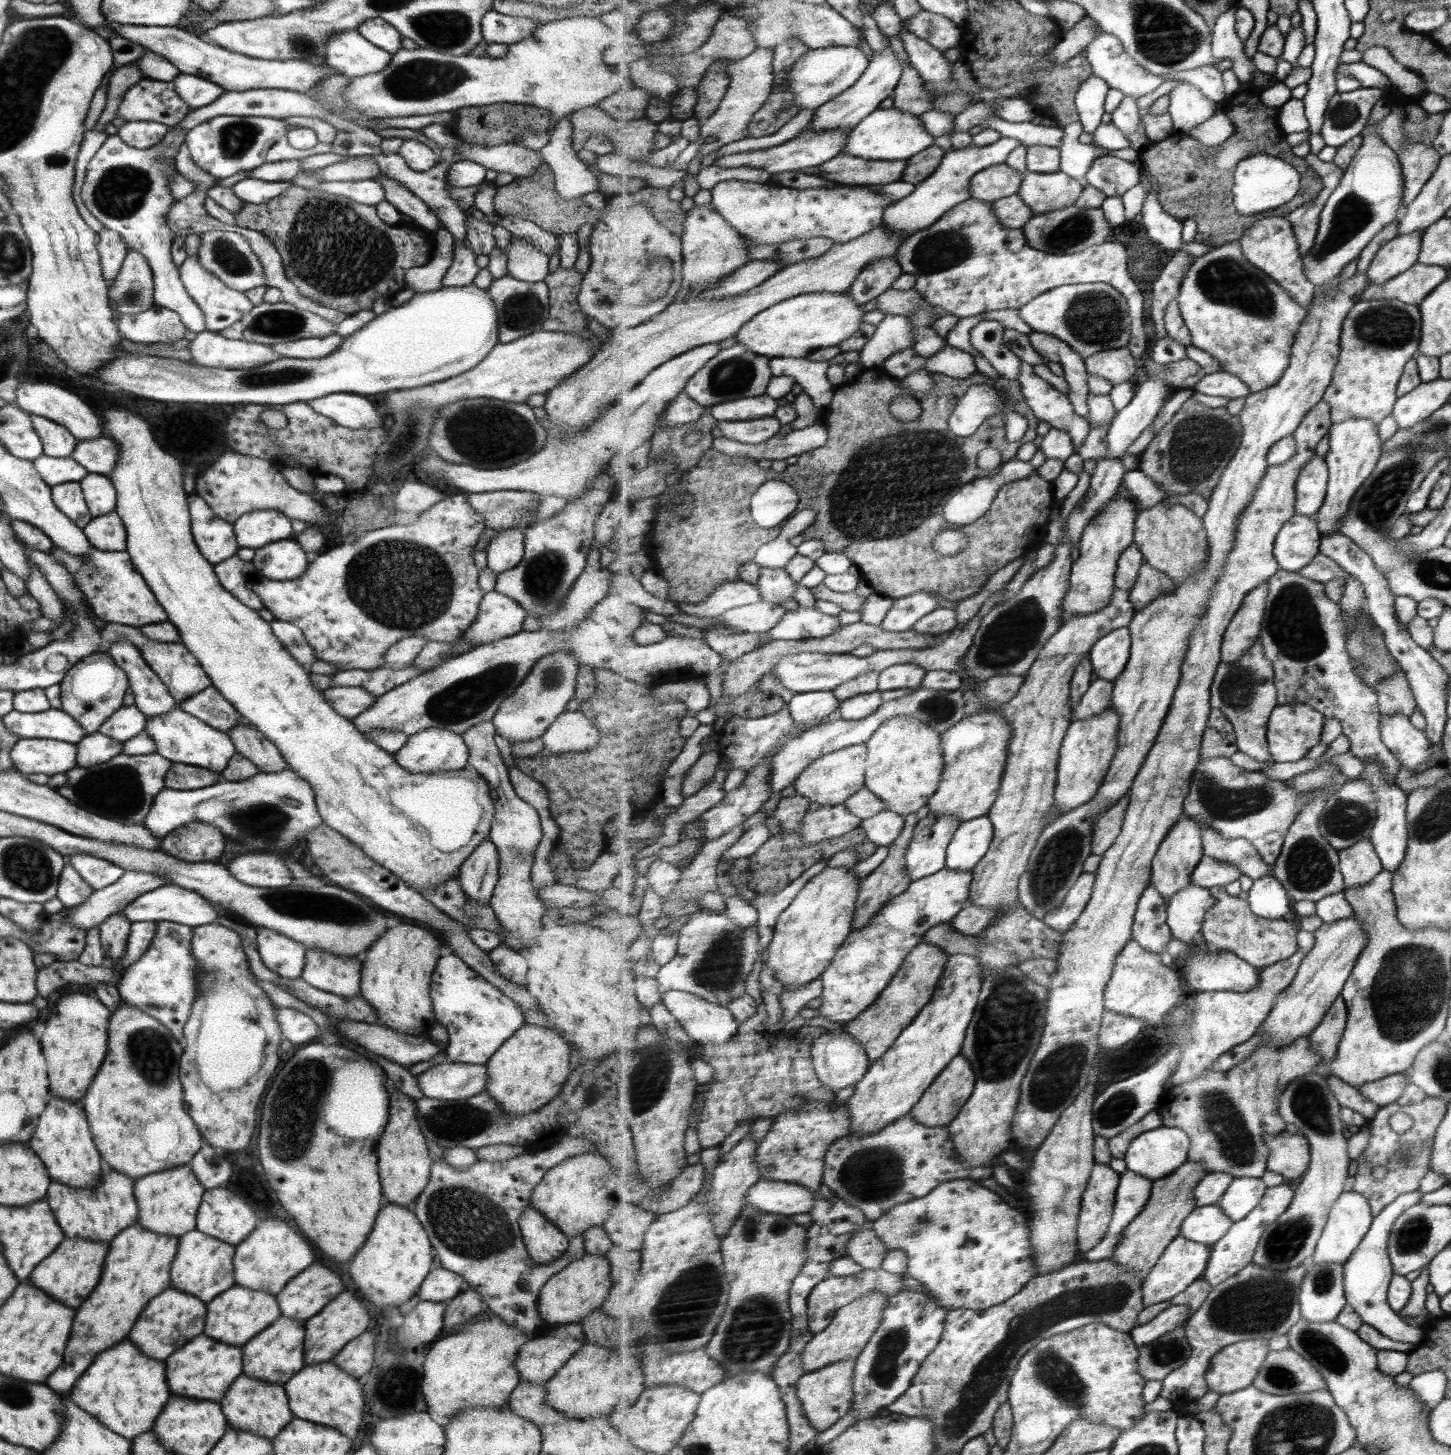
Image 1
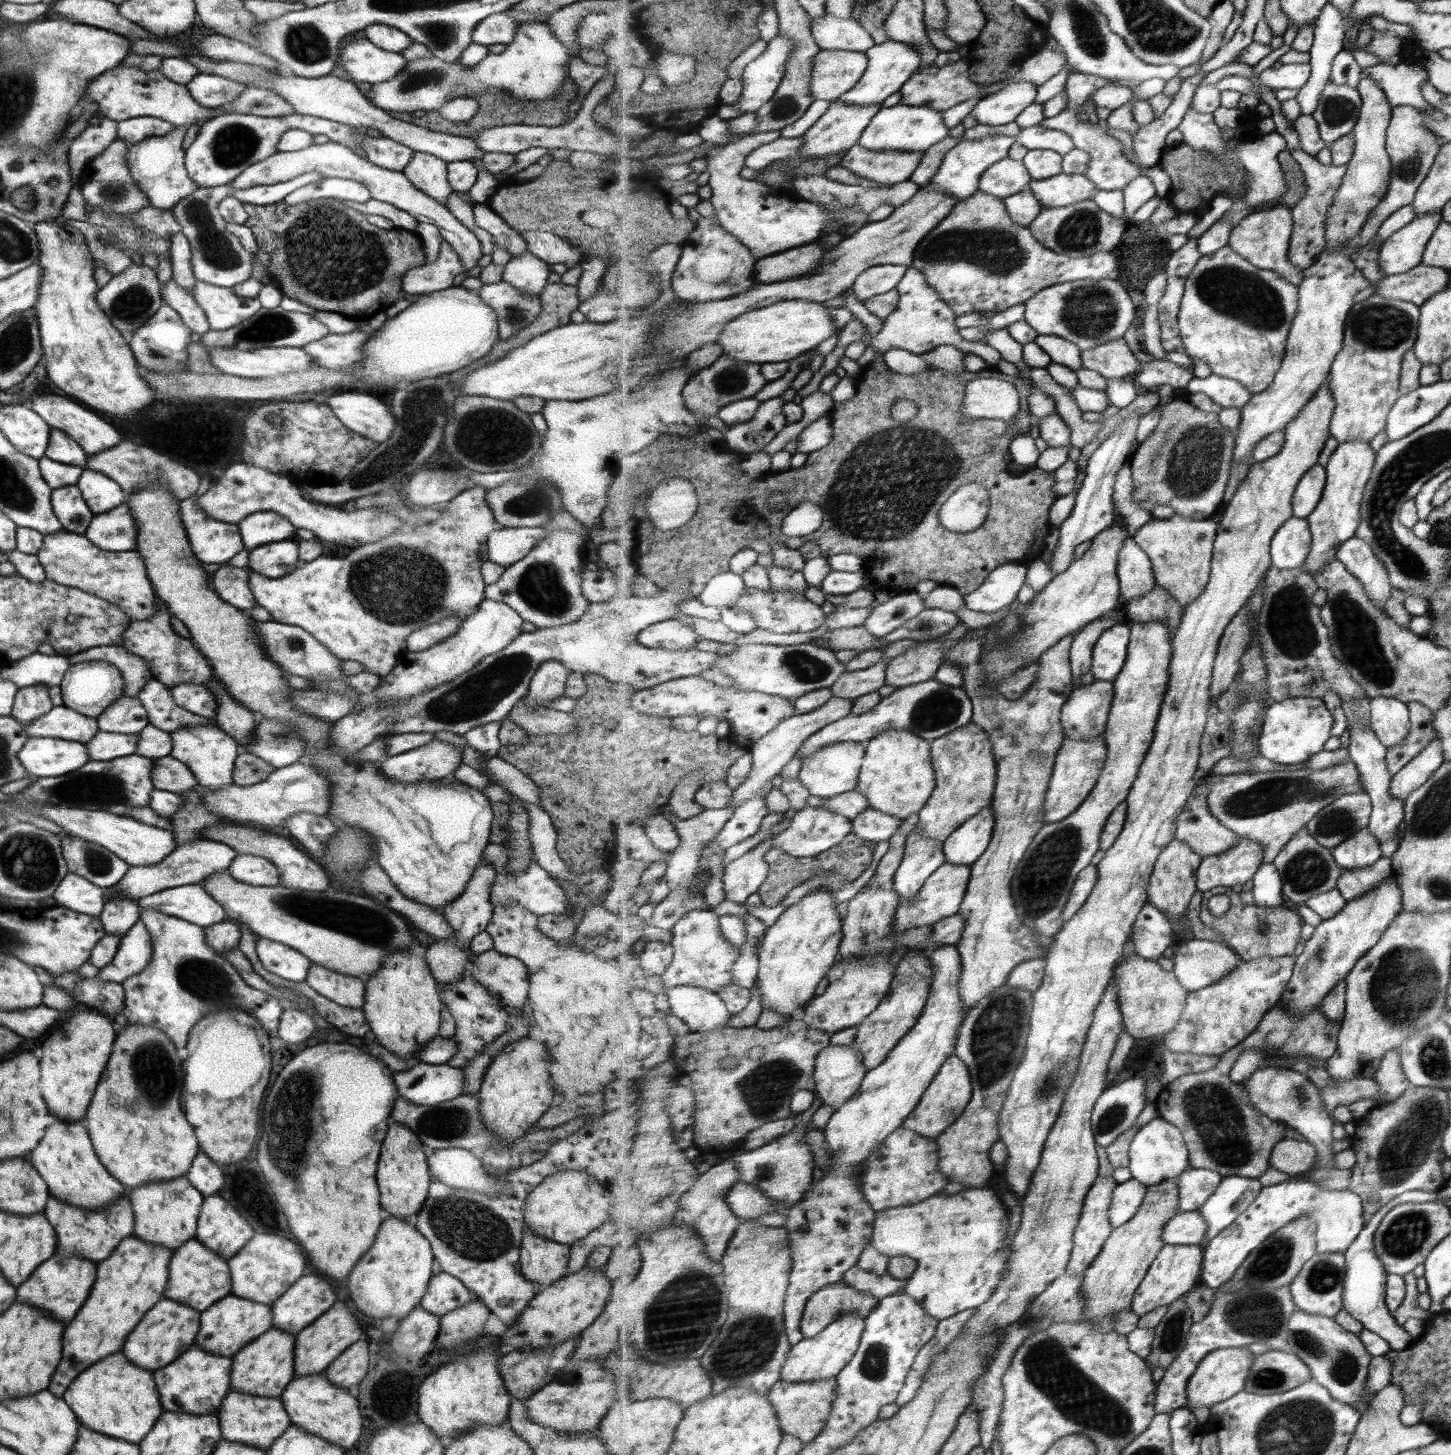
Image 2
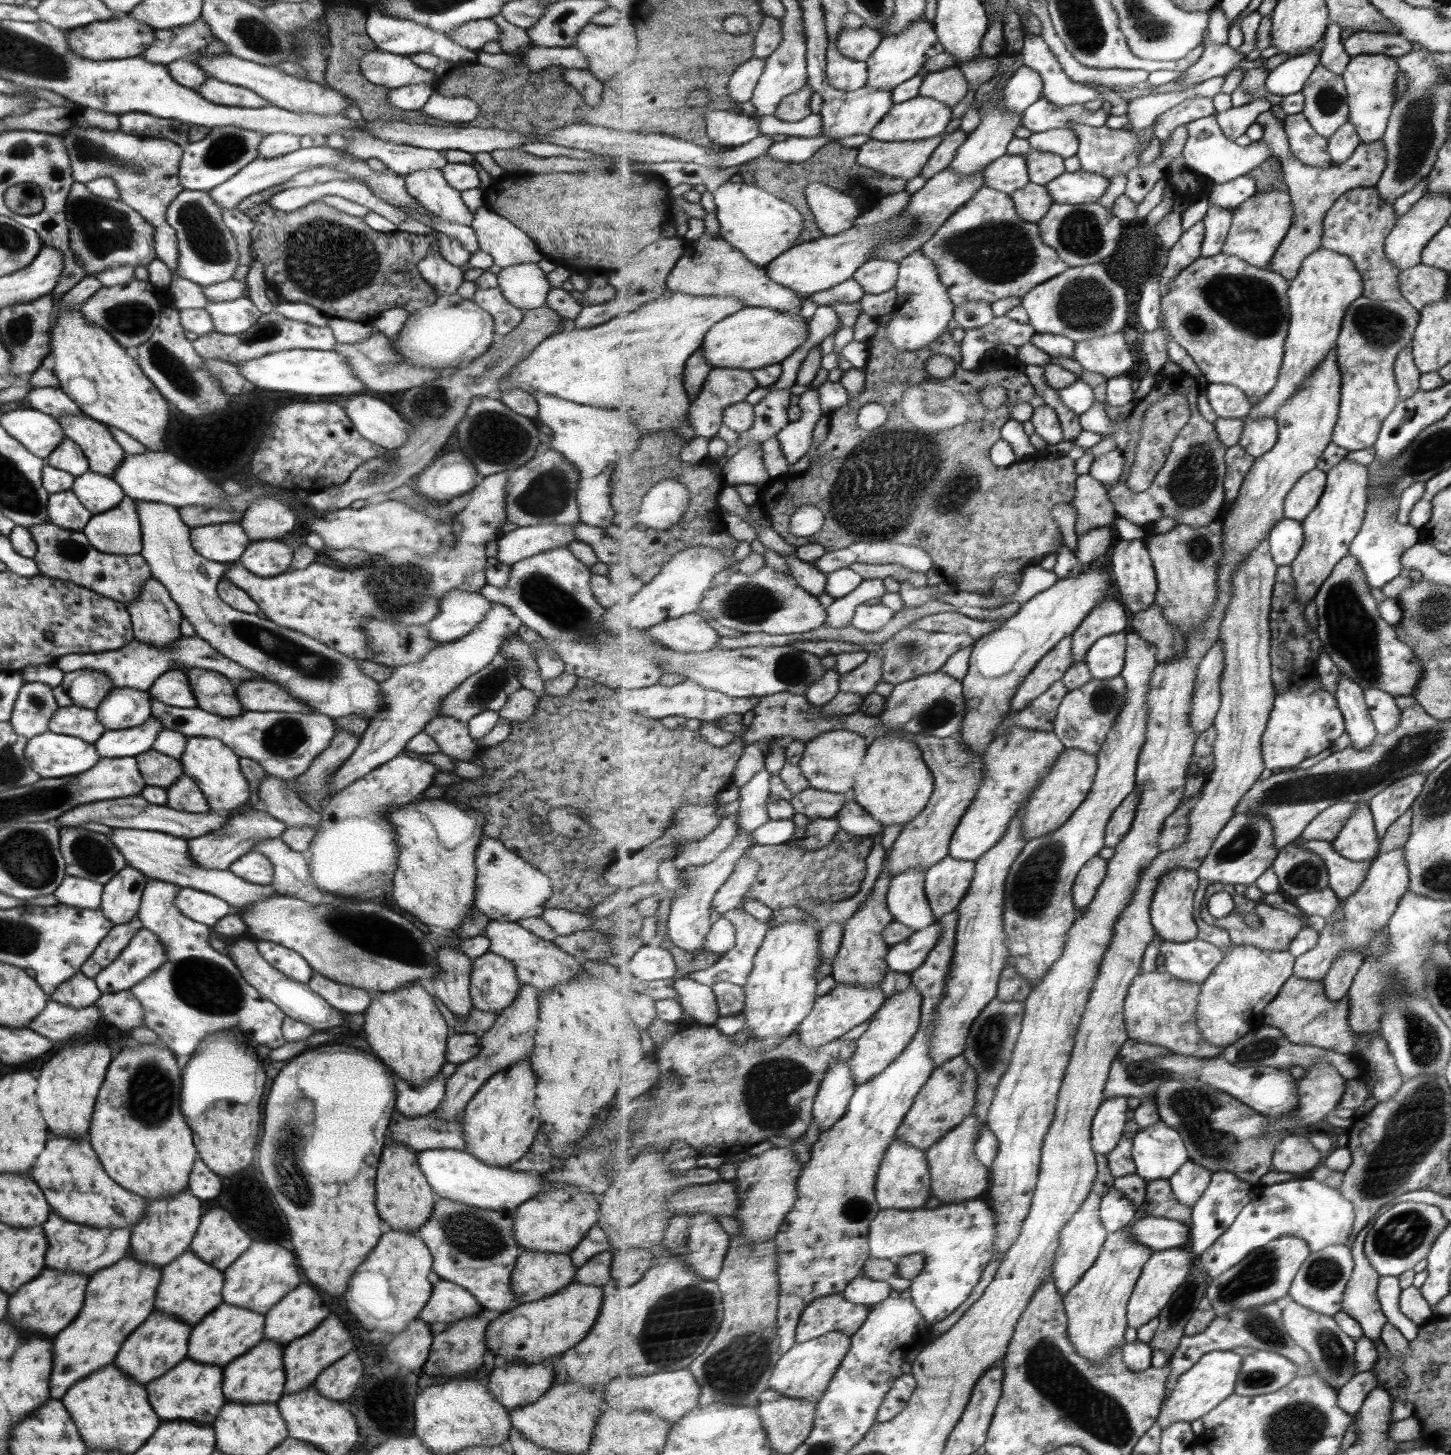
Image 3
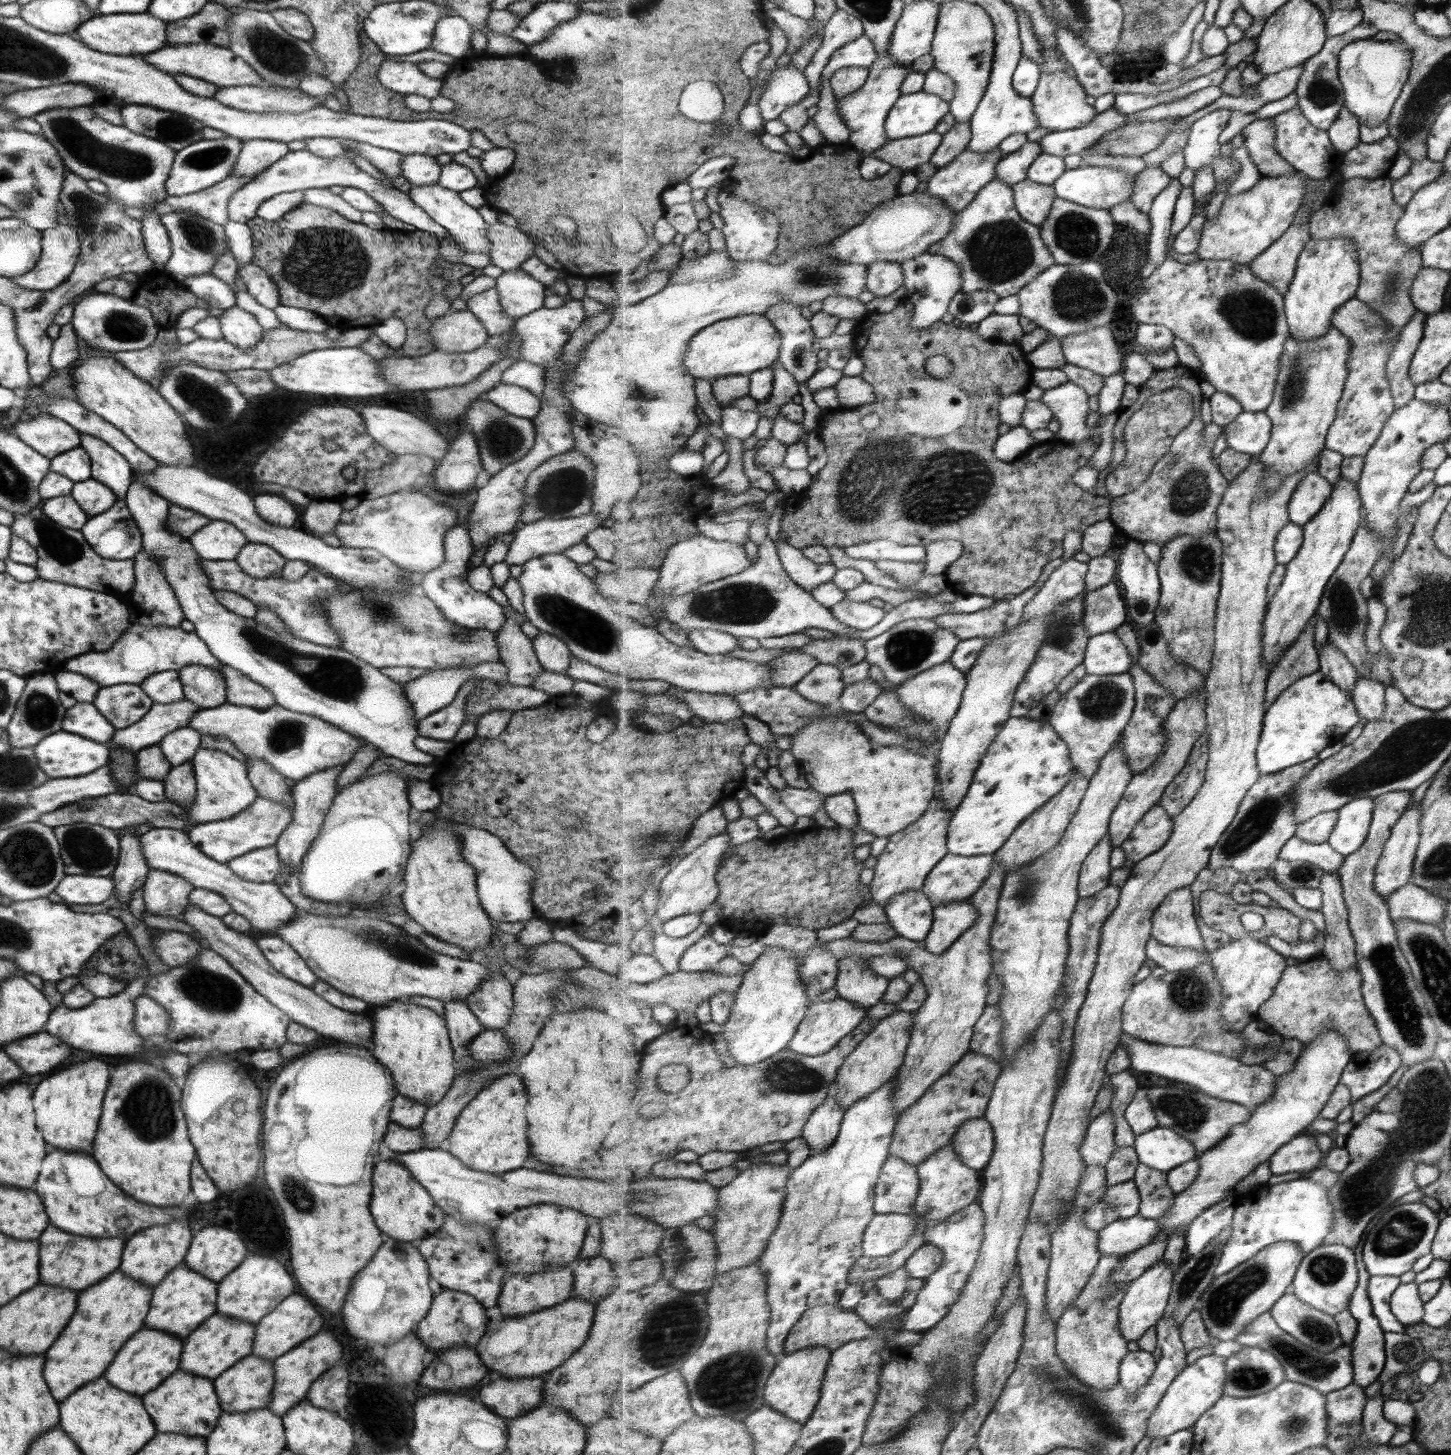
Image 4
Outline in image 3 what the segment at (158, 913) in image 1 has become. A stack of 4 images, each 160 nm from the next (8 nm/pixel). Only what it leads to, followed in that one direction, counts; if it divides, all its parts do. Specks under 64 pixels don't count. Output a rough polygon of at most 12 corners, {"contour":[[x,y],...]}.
{"contour":[[180,888],[174,903],[210,928],[230,911],[223,900]]}

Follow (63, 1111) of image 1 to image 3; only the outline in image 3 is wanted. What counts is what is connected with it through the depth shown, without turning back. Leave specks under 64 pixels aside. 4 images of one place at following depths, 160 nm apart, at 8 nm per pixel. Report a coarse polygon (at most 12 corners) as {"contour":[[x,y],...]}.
{"contour":[[87,1137],[53,1138],[31,1178],[59,1218],[130,1228],[147,1200],[105,1176]]}

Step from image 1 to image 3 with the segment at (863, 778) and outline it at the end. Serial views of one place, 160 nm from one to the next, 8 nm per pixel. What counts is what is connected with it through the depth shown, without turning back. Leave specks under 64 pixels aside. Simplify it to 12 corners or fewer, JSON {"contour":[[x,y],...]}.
{"contour":[[832,730],[805,743],[799,766],[815,790],[851,793],[868,742]]}

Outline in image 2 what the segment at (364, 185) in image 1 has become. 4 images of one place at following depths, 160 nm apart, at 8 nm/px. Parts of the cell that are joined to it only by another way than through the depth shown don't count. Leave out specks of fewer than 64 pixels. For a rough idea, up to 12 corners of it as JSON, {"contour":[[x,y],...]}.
{"contour":[[335,177],[296,188],[287,206],[317,198],[364,203],[360,182]]}

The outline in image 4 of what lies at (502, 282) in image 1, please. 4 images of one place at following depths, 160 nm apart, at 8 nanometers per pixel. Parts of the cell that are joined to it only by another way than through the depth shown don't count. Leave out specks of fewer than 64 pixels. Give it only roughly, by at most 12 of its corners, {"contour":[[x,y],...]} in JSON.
{"contour":[[494,288],[465,301],[485,333],[513,330]]}

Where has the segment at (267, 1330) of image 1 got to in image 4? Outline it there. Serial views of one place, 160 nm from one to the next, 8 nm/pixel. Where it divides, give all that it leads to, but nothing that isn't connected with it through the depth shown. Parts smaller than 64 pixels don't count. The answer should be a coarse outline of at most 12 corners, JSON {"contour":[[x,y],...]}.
{"contour":[[250,1354],[212,1385],[222,1412],[263,1409],[272,1361]]}

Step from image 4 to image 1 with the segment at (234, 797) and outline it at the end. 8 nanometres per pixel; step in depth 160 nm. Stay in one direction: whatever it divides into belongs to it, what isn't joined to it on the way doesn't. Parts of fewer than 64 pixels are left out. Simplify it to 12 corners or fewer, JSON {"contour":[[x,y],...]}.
{"contour":[[175,707],[147,718],[156,753],[220,775],[236,753],[224,732]]}

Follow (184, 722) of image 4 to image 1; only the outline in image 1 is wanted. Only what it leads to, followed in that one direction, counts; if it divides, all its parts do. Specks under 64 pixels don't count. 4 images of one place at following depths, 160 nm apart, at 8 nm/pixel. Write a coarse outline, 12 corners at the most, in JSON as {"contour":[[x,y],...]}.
{"contour":[[100,732],[75,744],[75,766],[89,768],[121,754],[123,743]]}

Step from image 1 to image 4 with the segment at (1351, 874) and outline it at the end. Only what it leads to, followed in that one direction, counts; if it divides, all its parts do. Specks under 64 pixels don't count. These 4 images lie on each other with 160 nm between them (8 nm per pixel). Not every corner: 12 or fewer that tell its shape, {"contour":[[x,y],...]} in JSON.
{"contour":[[1357,798],[1339,812],[1328,841],[1348,857],[1367,841],[1374,798]]}

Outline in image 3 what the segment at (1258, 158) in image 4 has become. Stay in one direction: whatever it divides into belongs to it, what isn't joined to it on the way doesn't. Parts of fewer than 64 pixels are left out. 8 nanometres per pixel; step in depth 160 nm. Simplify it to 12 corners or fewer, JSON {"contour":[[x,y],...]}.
{"contour":[[1271,109],[1256,123],[1282,164],[1293,224],[1268,266],[1291,282],[1323,247],[1324,218],[1388,168],[1384,139],[1331,168],[1303,164]]}

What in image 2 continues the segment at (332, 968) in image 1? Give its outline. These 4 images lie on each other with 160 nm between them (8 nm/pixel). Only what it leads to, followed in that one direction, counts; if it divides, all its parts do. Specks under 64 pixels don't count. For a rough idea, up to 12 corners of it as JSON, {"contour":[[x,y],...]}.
{"contour":[[312,964],[304,983],[339,1006],[363,1006],[358,978]]}

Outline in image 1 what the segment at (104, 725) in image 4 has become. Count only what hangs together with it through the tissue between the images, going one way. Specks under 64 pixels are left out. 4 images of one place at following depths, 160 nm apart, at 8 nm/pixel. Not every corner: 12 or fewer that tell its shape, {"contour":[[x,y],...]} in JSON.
{"contour":[[60,708],[35,714],[12,710],[5,728],[20,739],[75,745],[86,735]]}

